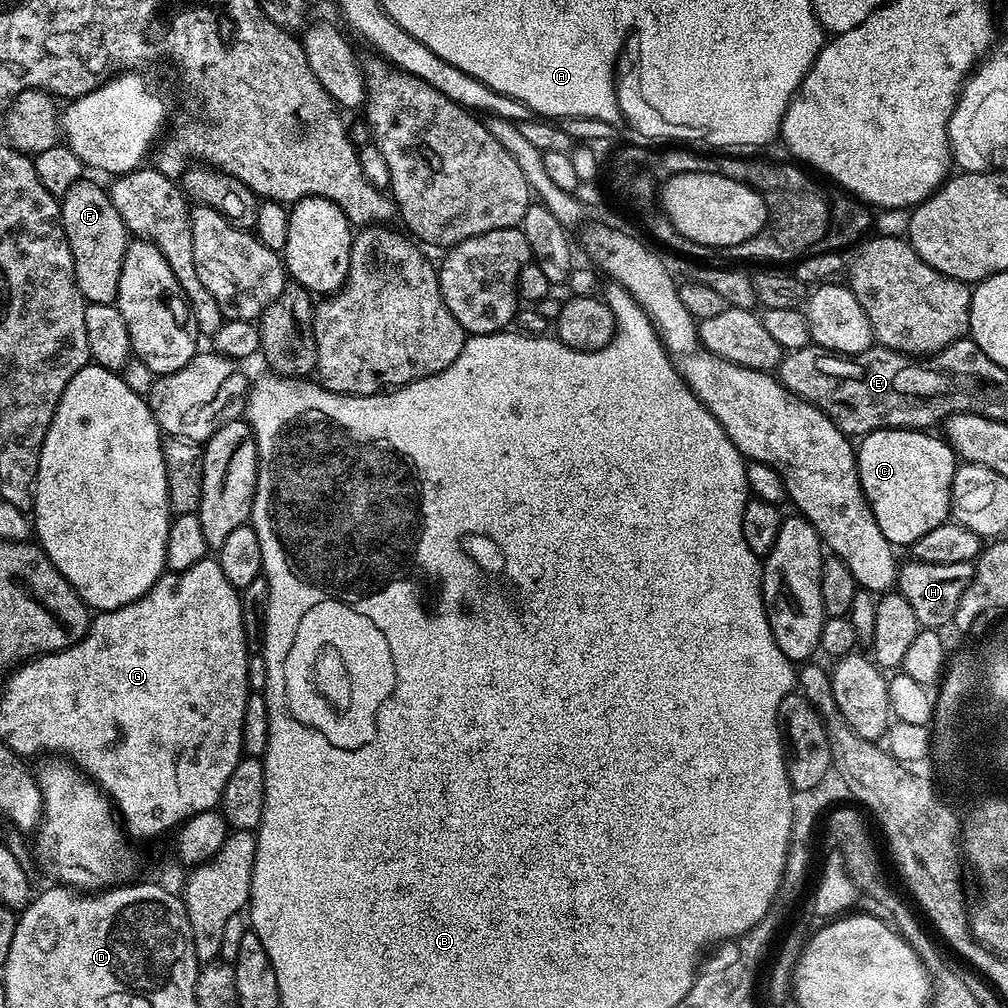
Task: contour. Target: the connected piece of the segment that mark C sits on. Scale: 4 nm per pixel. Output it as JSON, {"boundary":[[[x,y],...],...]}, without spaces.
{"boundary":[[[879,428],[868,433],[855,449],[856,473],[868,499],[868,509],[893,546],[911,546],[922,534],[945,523],[952,511],[952,483],[958,457],[947,440],[928,430]]]}

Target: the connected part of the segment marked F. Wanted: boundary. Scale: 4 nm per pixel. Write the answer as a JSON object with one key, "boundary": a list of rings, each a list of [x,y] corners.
{"boundary":[[[92,180],[74,182],[60,200],[60,224],[74,258],[78,290],[90,304],[115,304],[118,278],[122,278],[122,258],[128,249],[130,233],[114,206],[109,189]]]}

